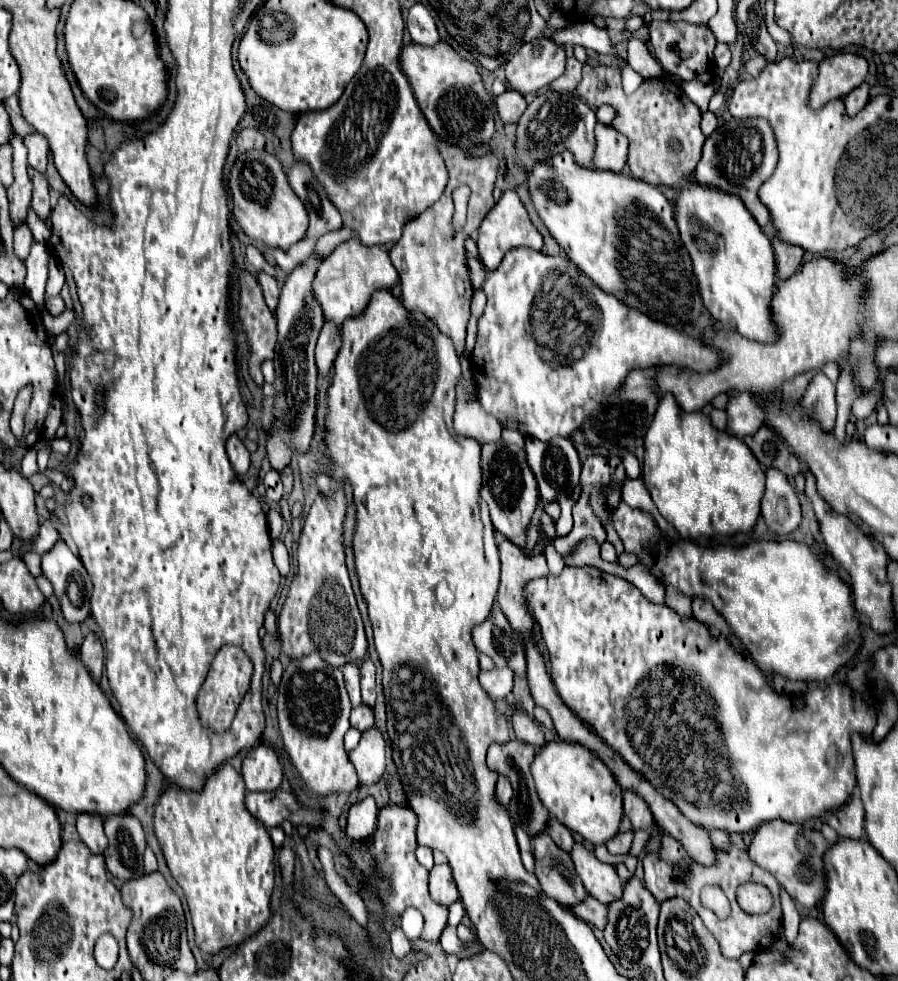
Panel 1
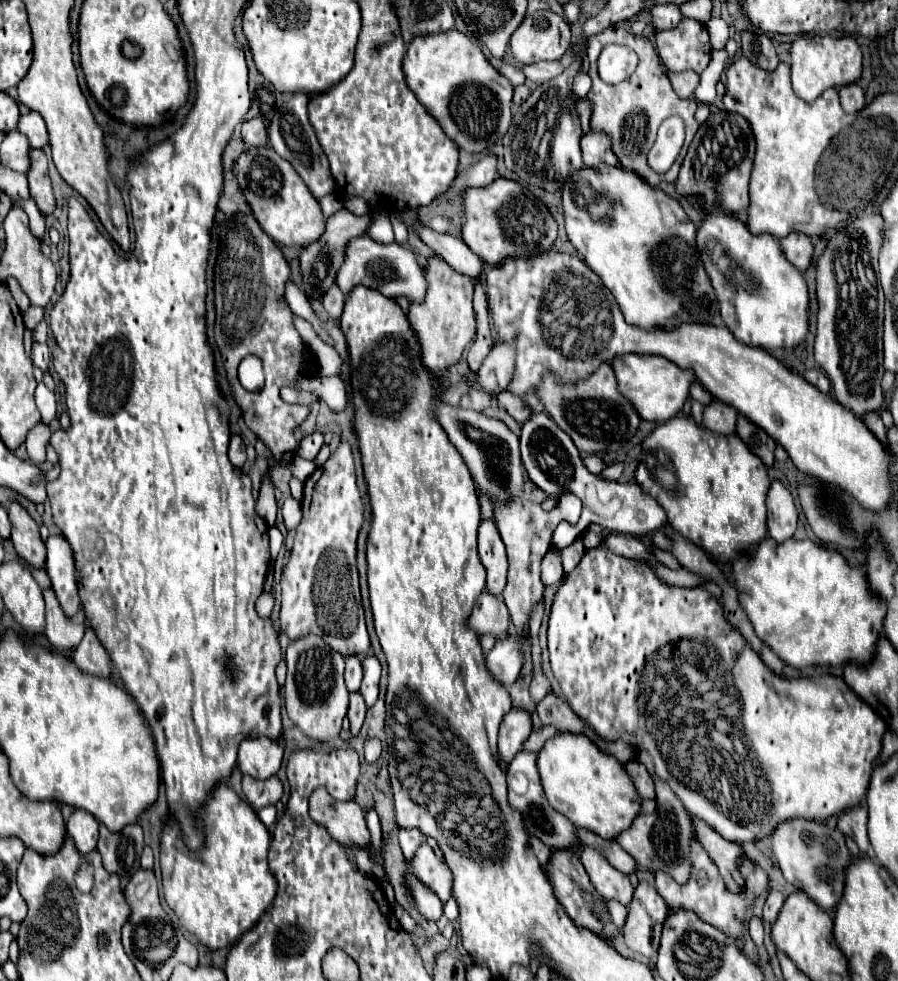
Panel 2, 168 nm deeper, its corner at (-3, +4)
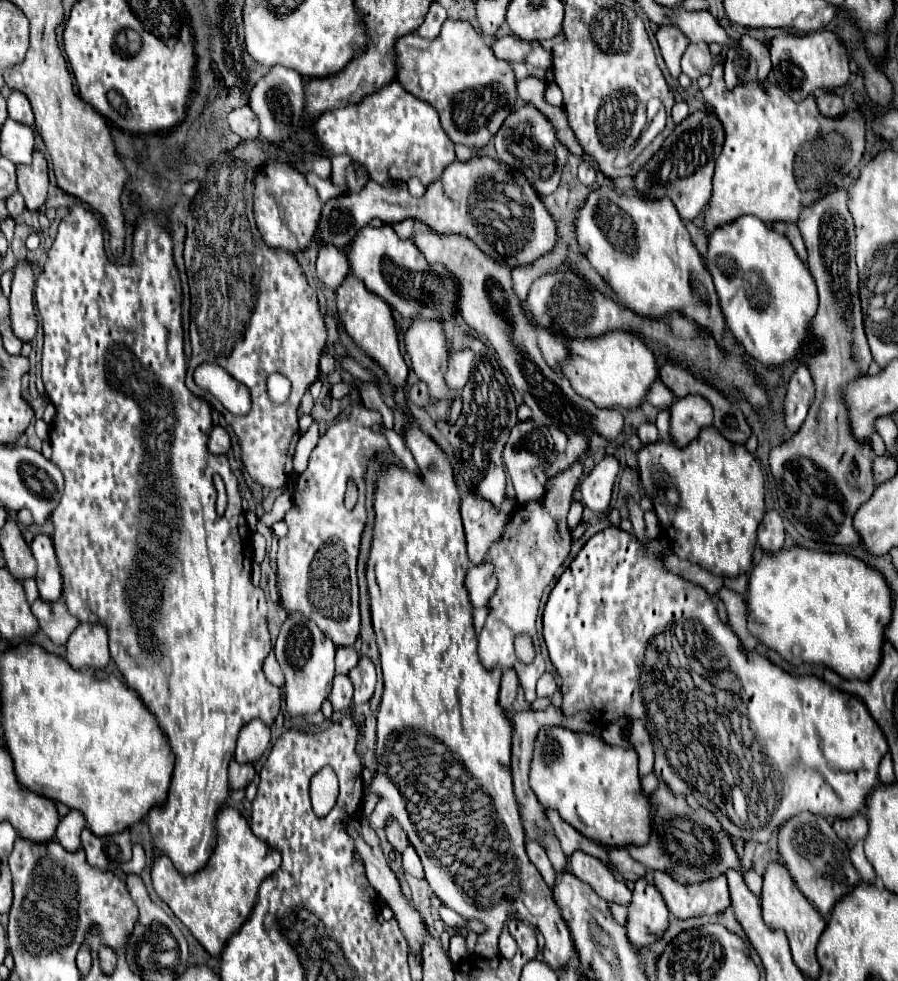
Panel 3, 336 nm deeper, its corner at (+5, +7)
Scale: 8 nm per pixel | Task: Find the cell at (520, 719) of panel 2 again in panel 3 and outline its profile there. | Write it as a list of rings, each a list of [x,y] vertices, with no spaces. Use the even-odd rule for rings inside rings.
[[[508,669],[502,673],[502,683],[500,683],[500,703],[506,711],[512,709],[514,697],[518,691],[518,679],[516,679],[516,671]]]

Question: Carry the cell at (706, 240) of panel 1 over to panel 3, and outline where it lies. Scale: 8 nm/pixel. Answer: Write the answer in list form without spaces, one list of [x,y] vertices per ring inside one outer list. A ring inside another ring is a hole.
[[[742,215],[732,223],[714,229],[714,233],[708,235],[706,267],[714,277],[728,331],[744,347],[748,357],[760,361],[766,367],[780,367],[804,355],[804,349],[810,343],[808,331],[810,319],[814,317],[818,307],[818,293],[814,287],[814,279],[810,277],[810,271],[800,261],[794,247],[782,233],[778,233],[754,215]]]

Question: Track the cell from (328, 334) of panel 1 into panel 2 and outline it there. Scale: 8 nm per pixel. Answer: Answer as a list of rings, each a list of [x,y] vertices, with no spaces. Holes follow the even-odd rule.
[[[332,284],[330,292],[326,292],[322,304],[324,304],[324,310],[328,312],[328,320],[338,322],[342,316],[342,308],[344,308],[344,296],[342,296],[342,292],[338,292],[336,284]]]

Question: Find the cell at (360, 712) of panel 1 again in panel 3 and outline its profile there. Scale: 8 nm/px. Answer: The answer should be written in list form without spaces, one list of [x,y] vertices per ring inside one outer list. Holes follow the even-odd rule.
[[[336,675],[332,683],[330,701],[336,711],[346,711],[352,703],[352,681],[348,675]]]

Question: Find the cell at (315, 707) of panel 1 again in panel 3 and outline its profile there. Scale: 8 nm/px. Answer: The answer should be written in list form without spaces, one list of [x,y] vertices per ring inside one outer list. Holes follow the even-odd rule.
[[[302,613],[288,615],[276,639],[274,653],[286,677],[286,705],[292,715],[310,715],[320,711],[322,701],[330,695],[330,681],[334,679],[334,651],[334,643],[318,629],[314,621]]]

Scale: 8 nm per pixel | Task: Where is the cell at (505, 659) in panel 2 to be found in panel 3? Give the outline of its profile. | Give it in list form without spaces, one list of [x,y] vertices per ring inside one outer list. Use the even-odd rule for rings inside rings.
[[[574,463],[574,467],[564,469],[562,473],[554,475],[548,481],[546,493],[540,499],[520,503],[516,505],[514,513],[510,515],[510,521],[504,527],[504,533],[498,541],[492,543],[488,557],[494,561],[498,569],[498,589],[488,601],[490,613],[484,623],[482,633],[478,635],[478,649],[480,649],[480,661],[492,669],[494,665],[500,665],[506,669],[516,669],[518,681],[524,689],[524,699],[532,703],[536,699],[536,681],[544,673],[544,659],[540,655],[540,647],[536,641],[536,613],[540,605],[542,591],[552,581],[556,569],[566,561],[572,545],[570,527],[566,521],[572,493],[576,485],[580,483],[580,477],[584,473],[582,463]],[[518,633],[530,633],[536,641],[536,659],[532,663],[522,663],[514,653],[514,637]]]

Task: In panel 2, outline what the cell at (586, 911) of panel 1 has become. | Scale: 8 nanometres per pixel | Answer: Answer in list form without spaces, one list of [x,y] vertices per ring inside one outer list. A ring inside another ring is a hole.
[[[608,900],[606,906],[608,906],[610,918],[614,920],[614,924],[616,924],[618,928],[622,928],[622,924],[624,924],[624,920],[626,920],[626,912],[628,912],[628,908],[626,908],[624,904],[616,902],[616,900]]]

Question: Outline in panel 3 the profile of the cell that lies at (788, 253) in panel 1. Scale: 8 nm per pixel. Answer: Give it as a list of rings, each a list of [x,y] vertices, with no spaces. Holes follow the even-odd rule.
[[[776,221],[776,223],[774,223],[774,229],[782,231],[782,233],[784,233],[784,235],[790,239],[790,243],[794,245],[794,249],[798,251],[800,259],[802,259],[802,261],[806,261],[804,243],[802,243],[802,237],[800,237],[800,231],[798,231],[798,227],[796,227],[794,223],[782,223],[782,221]]]

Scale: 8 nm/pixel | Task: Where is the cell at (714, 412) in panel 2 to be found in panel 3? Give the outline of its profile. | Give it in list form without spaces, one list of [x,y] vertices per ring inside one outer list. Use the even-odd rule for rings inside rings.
[[[698,395],[682,397],[670,405],[670,439],[676,447],[686,447],[694,441],[700,429],[710,427],[710,403]]]

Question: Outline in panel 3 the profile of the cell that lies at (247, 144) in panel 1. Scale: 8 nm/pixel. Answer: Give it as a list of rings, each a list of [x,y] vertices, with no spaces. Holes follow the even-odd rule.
[[[248,105],[232,109],[228,113],[228,125],[234,133],[240,135],[240,139],[256,139],[258,137],[258,117],[254,115],[254,111]]]

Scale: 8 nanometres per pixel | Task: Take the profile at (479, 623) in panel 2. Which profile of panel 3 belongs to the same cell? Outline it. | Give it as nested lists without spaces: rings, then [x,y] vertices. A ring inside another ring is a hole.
[[[482,561],[480,565],[474,565],[468,569],[466,573],[466,589],[470,595],[470,603],[478,609],[484,607],[490,597],[494,595],[498,585],[498,577],[496,577],[496,569],[492,565],[492,561]]]

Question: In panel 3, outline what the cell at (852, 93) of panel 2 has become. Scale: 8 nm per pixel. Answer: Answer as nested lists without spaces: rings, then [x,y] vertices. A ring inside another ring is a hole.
[[[820,91],[816,95],[816,105],[818,105],[818,111],[824,115],[824,117],[840,117],[842,111],[844,111],[844,105],[842,105],[842,97],[838,97],[836,93],[830,93],[830,91]]]

